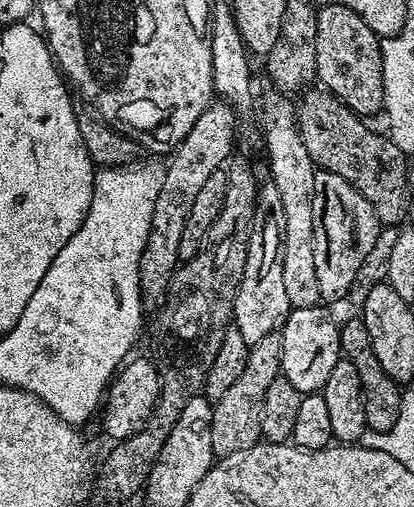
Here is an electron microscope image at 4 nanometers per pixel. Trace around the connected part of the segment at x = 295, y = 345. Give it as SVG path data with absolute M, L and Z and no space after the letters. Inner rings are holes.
M308 306L307 308L291 308L288 318L282 323L280 329L284 338L284 358L282 359L281 375L296 386L304 394L312 392L321 392L324 382L328 382L328 374L336 366L338 360L343 359L342 343L340 342L340 324L330 317L330 312L326 306Z

